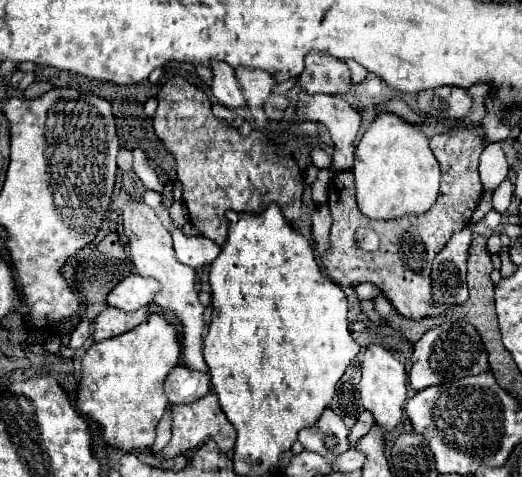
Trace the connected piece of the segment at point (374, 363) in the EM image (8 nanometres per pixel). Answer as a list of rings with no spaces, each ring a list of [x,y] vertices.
[[[367,345],[363,353],[363,363],[361,363],[361,383],[359,383],[359,393],[361,401],[367,411],[373,413],[375,423],[379,423],[385,433],[389,433],[403,417],[403,405],[407,399],[407,371],[405,365],[383,345]]]

